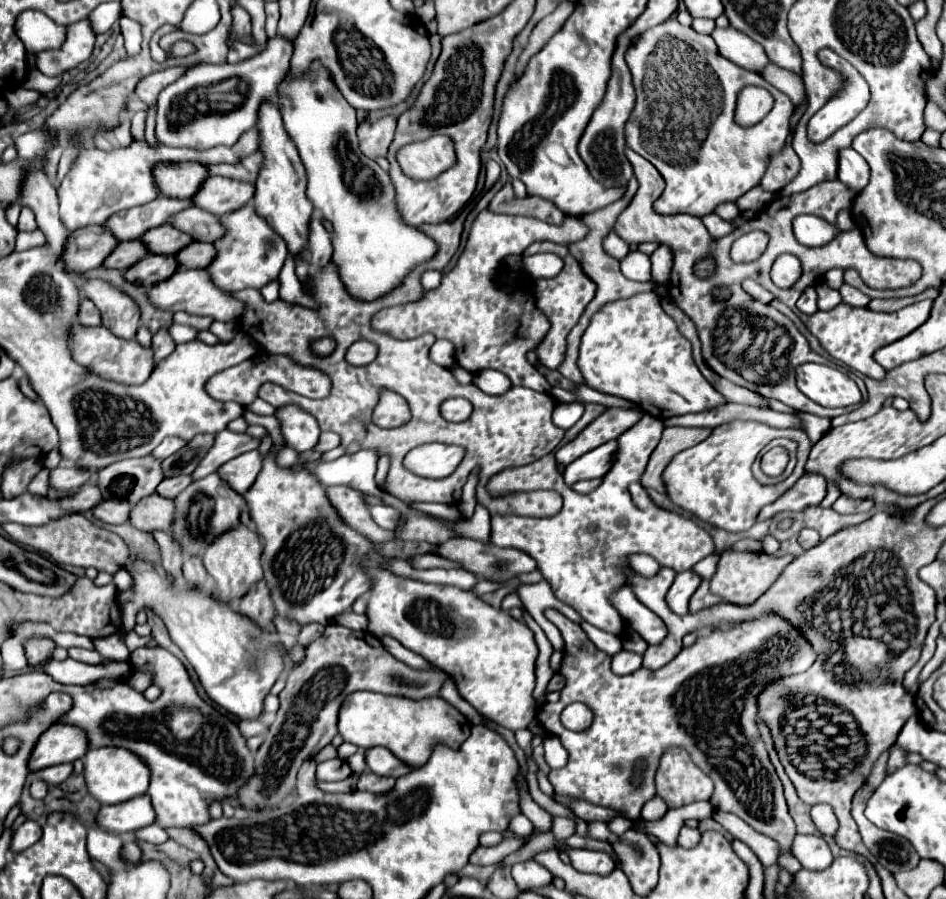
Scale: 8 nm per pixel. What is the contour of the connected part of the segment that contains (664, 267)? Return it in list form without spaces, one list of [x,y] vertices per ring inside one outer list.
[[[659,245],[651,255],[651,263],[653,263],[653,279],[657,283],[667,283],[671,275],[671,263],[673,263],[671,249],[667,245]]]

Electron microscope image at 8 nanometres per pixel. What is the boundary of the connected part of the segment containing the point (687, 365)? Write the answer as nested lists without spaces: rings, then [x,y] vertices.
[[[639,293],[631,299],[603,305],[599,313],[591,317],[591,323],[581,337],[577,365],[587,387],[625,397],[659,419],[701,413],[727,403],[727,399],[697,369],[691,357],[691,343],[677,331],[675,321],[663,311],[655,293]]]

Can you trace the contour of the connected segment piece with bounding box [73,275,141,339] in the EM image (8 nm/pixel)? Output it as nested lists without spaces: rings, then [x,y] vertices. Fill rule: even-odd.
[[[81,275],[73,277],[83,289],[83,295],[91,299],[101,311],[103,327],[121,339],[135,339],[141,317],[139,305],[129,295],[103,279],[83,279]]]

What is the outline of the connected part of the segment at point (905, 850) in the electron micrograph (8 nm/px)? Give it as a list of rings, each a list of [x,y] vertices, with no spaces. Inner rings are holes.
[[[885,753],[879,757],[879,761],[875,763],[875,769],[873,769],[873,773],[871,773],[871,777],[867,779],[867,785],[863,785],[863,789],[859,789],[859,793],[855,795],[855,801],[853,801],[853,811],[851,811],[851,815],[855,817],[855,821],[857,821],[857,825],[859,825],[859,833],[861,833],[861,837],[863,837],[863,843],[865,843],[865,847],[871,851],[871,855],[875,855],[877,857],[877,861],[881,863],[881,865],[885,865],[887,869],[891,869],[893,873],[897,873],[897,871],[903,871],[903,869],[915,869],[917,865],[919,865],[919,855],[915,853],[915,849],[913,849],[913,845],[907,841],[907,839],[903,839],[903,837],[899,837],[899,835],[895,835],[895,833],[887,833],[887,831],[883,831],[883,829],[879,829],[879,827],[875,827],[865,815],[863,815],[863,811],[865,811],[865,805],[867,805],[867,801],[869,801],[869,797],[873,795],[873,791],[883,783],[883,779],[887,777],[887,761],[885,761]]]

